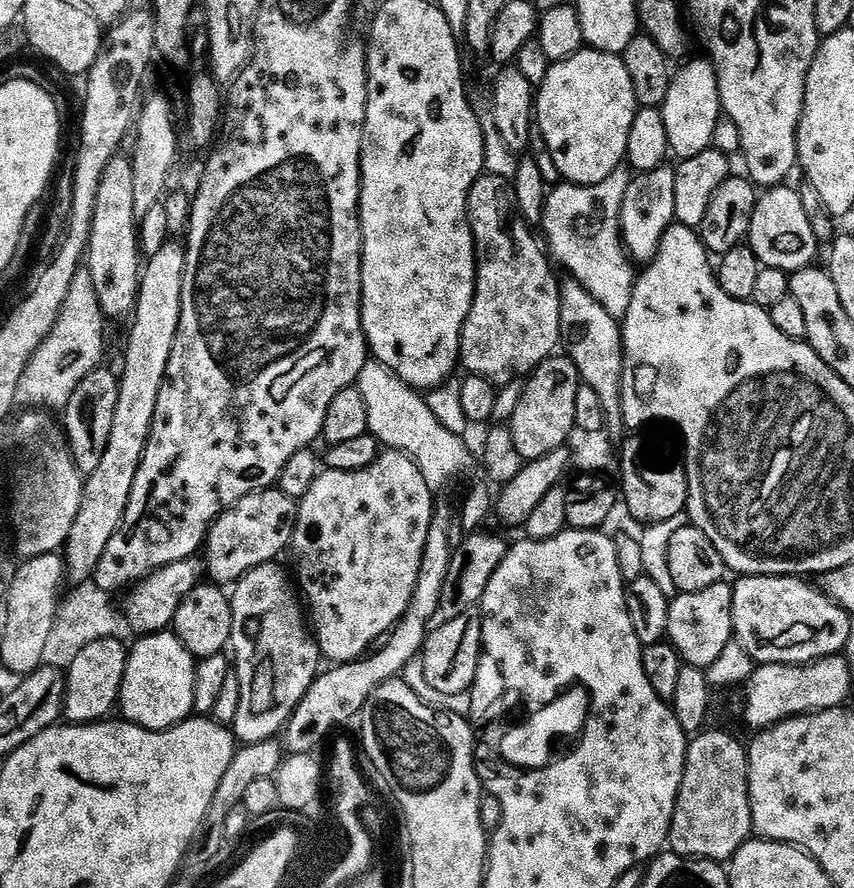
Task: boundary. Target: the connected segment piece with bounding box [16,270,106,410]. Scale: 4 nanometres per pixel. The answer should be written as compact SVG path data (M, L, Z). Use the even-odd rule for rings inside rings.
M87 270L74 274L70 290L50 334L38 346L35 354L28 359L26 370L18 382L16 404L24 410L63 410L70 402L70 394L96 368L101 367L104 356L104 324L106 317L100 309L94 282Z

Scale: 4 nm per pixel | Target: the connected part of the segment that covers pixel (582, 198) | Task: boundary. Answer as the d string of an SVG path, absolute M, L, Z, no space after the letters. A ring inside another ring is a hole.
M627 167L616 168L602 182L597 184L569 184L560 182L556 189L549 191L544 197L544 214L542 229L548 239L548 248L552 256L569 272L568 276L587 290L593 299L598 301L611 314L622 314L628 306L628 298L632 293L634 283L633 265L621 246L619 219L622 198L630 186L633 173Z

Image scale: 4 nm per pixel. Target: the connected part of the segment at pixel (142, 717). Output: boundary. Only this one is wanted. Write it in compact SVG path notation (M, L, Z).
M165 630L154 632L151 636L140 636L131 645L126 662L126 670L120 687L118 708L123 719L129 724L136 724L140 728L148 728L152 732L163 732L166 728L173 728L183 720L193 715L194 706L194 678L196 677L197 661L186 650L186 646L176 637L175 631Z

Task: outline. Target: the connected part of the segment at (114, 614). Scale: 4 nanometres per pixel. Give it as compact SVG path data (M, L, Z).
M95 579L75 585L70 591L57 608L53 629L45 643L43 660L47 667L66 670L91 642L118 640L128 644L135 639L136 633L128 620L119 614L117 607L115 610L109 601L112 600L111 595L102 590Z

